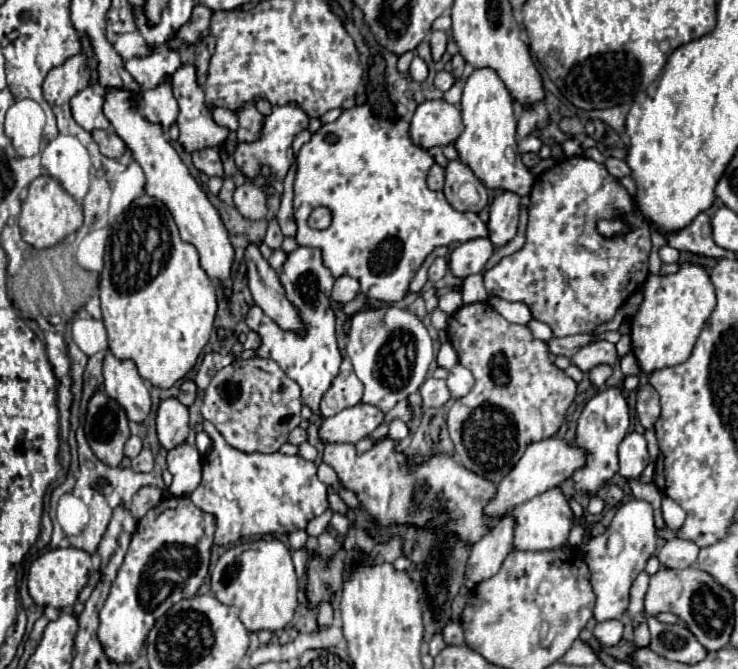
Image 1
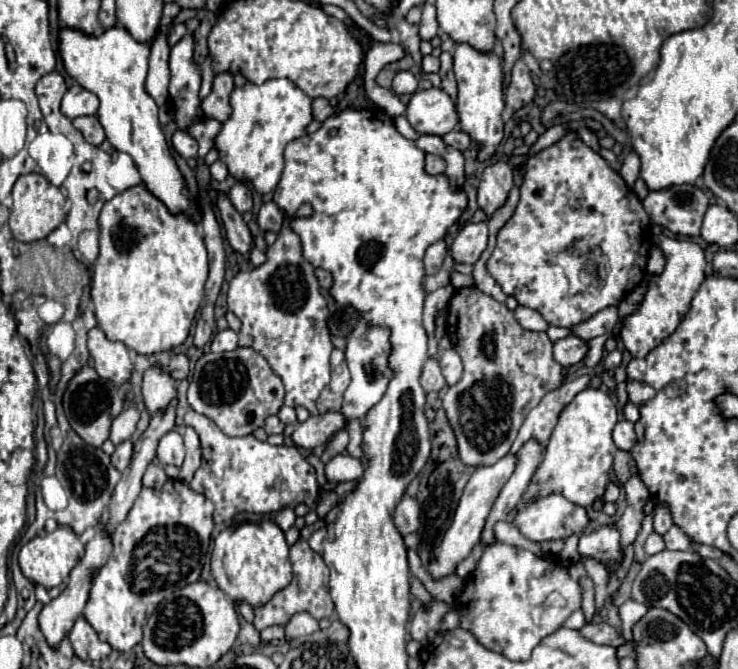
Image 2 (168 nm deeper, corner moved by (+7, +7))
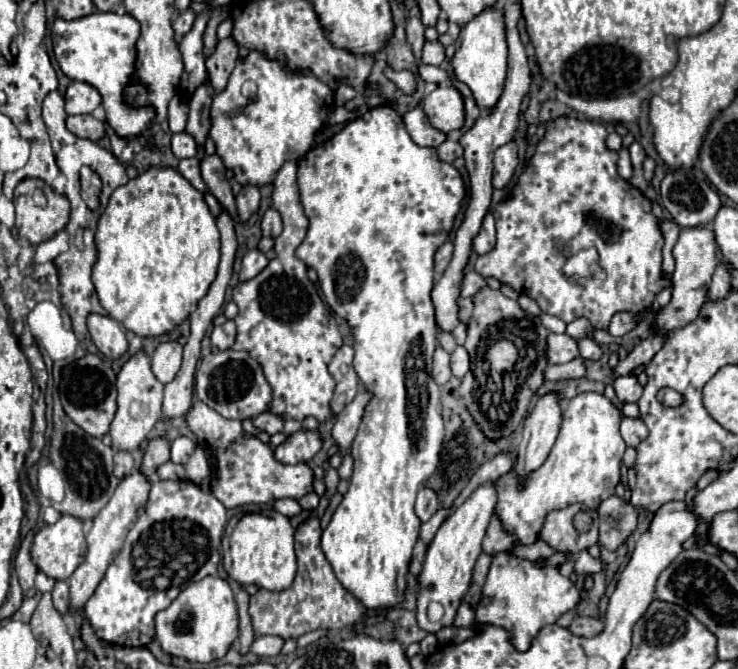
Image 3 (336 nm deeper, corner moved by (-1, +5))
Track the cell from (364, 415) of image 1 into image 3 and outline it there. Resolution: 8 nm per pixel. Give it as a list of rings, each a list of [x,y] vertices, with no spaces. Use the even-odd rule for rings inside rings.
[[[298,430],[274,450],[274,456],[284,464],[298,464],[312,460],[320,448],[322,436],[318,430]]]

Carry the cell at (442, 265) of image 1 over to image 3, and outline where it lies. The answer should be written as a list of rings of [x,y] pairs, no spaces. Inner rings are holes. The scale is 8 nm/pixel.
[[[448,240],[438,252],[436,252],[436,256],[434,256],[434,270],[438,272],[438,274],[444,274],[444,270],[448,268],[448,264],[450,264],[450,260],[452,260],[452,242]]]

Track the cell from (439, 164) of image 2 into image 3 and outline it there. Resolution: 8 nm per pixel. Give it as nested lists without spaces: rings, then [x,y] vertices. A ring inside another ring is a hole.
[[[446,140],[440,148],[438,148],[438,158],[442,162],[448,162],[452,164],[456,158],[462,156],[462,146],[456,142],[456,140]]]

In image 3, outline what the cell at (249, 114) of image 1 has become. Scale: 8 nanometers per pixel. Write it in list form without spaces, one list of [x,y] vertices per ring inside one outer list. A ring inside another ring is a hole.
[[[232,38],[218,42],[216,52],[212,56],[208,56],[208,60],[206,60],[206,68],[208,68],[210,84],[212,84],[212,96],[220,94],[226,88],[228,78],[230,78],[232,70],[236,68],[236,62],[238,62],[236,42]]]

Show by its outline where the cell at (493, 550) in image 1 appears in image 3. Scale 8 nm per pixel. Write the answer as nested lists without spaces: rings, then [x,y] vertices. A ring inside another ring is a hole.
[[[546,394],[538,400],[534,412],[524,420],[522,442],[516,448],[516,464],[514,470],[518,474],[518,482],[524,484],[528,476],[538,470],[548,458],[558,430],[562,422],[562,412],[558,408],[556,394]]]

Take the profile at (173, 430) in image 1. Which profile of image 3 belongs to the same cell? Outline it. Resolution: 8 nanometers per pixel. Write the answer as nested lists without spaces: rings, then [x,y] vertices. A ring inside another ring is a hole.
[[[178,342],[160,344],[152,356],[152,372],[158,382],[168,384],[176,378],[182,364],[182,346]]]

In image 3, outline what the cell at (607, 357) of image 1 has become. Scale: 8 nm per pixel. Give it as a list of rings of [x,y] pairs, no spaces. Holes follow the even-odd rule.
[[[550,334],[548,336],[548,358],[552,364],[564,364],[580,356],[578,342],[568,334]]]

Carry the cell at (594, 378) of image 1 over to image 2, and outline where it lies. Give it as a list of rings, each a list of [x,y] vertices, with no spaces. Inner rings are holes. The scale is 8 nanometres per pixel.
[[[594,338],[594,340],[586,342],[586,344],[588,344],[588,352],[586,352],[586,356],[584,356],[584,364],[586,364],[586,366],[594,368],[594,366],[602,360],[604,342],[606,342],[606,338]]]

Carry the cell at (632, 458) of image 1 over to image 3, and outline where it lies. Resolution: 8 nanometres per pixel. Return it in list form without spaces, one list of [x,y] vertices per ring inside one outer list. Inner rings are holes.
[[[624,416],[622,424],[620,424],[620,434],[622,434],[626,446],[634,446],[636,448],[646,438],[648,430],[646,430],[646,424],[642,420],[638,420],[638,418],[626,418]]]

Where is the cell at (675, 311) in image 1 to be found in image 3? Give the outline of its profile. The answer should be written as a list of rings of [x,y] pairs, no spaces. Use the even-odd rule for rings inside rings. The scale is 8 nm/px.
[[[704,226],[680,230],[678,242],[676,242],[672,254],[674,254],[674,262],[676,262],[676,270],[672,274],[672,300],[670,300],[670,304],[666,304],[662,310],[656,312],[656,320],[652,324],[652,330],[662,336],[666,336],[672,330],[678,330],[678,328],[690,324],[694,318],[698,318],[698,310],[700,310],[702,302],[706,302],[708,284],[712,282],[712,274],[718,264],[714,234],[712,234],[712,230],[708,230]]]

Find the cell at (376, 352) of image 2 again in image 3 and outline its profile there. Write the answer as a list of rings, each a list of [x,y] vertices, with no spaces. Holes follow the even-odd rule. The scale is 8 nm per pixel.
[[[362,388],[356,398],[336,416],[336,424],[332,428],[332,436],[336,440],[336,444],[340,446],[340,454],[346,454],[346,450],[350,448],[352,440],[356,438],[356,432],[358,432],[358,426],[362,422],[362,416],[364,416],[364,408],[366,404],[372,400],[372,394]]]

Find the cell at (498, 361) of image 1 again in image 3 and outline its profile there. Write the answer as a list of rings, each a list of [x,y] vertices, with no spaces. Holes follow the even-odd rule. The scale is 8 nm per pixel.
[[[488,286],[480,288],[474,296],[474,312],[468,322],[468,336],[464,348],[470,354],[470,366],[486,378],[490,386],[472,386],[472,368],[462,378],[460,398],[470,416],[488,440],[500,440],[516,432],[528,414],[528,406],[536,390],[544,384],[544,370],[550,366],[546,356],[548,330],[536,316],[526,314],[516,300],[502,296],[500,290]]]

